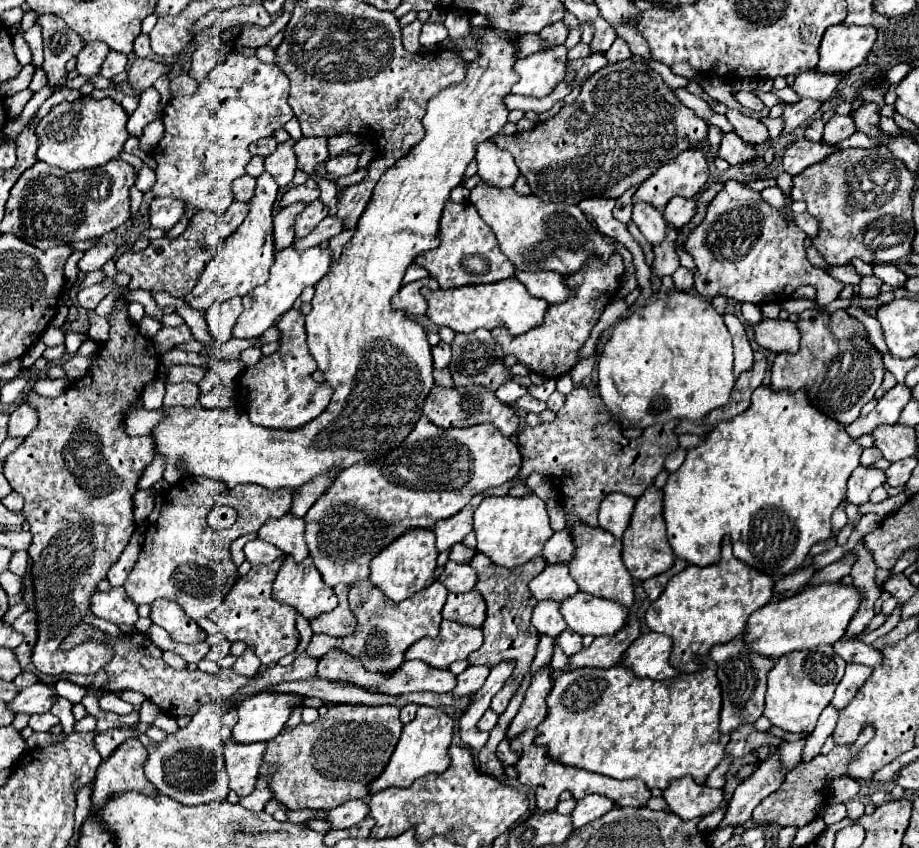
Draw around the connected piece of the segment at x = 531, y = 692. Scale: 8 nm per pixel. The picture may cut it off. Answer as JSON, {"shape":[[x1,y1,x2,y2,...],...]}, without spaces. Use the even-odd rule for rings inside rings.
{"shape":[[546,667,544,671,538,671,532,677,532,683,526,691,524,703,522,703,520,711,516,713,514,721,510,723,510,727,506,731,508,739,514,739,516,735,524,733,526,729,536,729,544,721,544,717,546,717,546,701,544,699,546,699,550,689,552,689,550,669]]}

